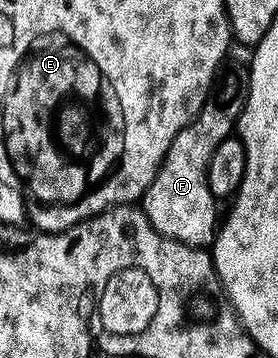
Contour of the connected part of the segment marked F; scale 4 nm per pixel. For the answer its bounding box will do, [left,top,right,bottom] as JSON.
[141,62,251,249]

